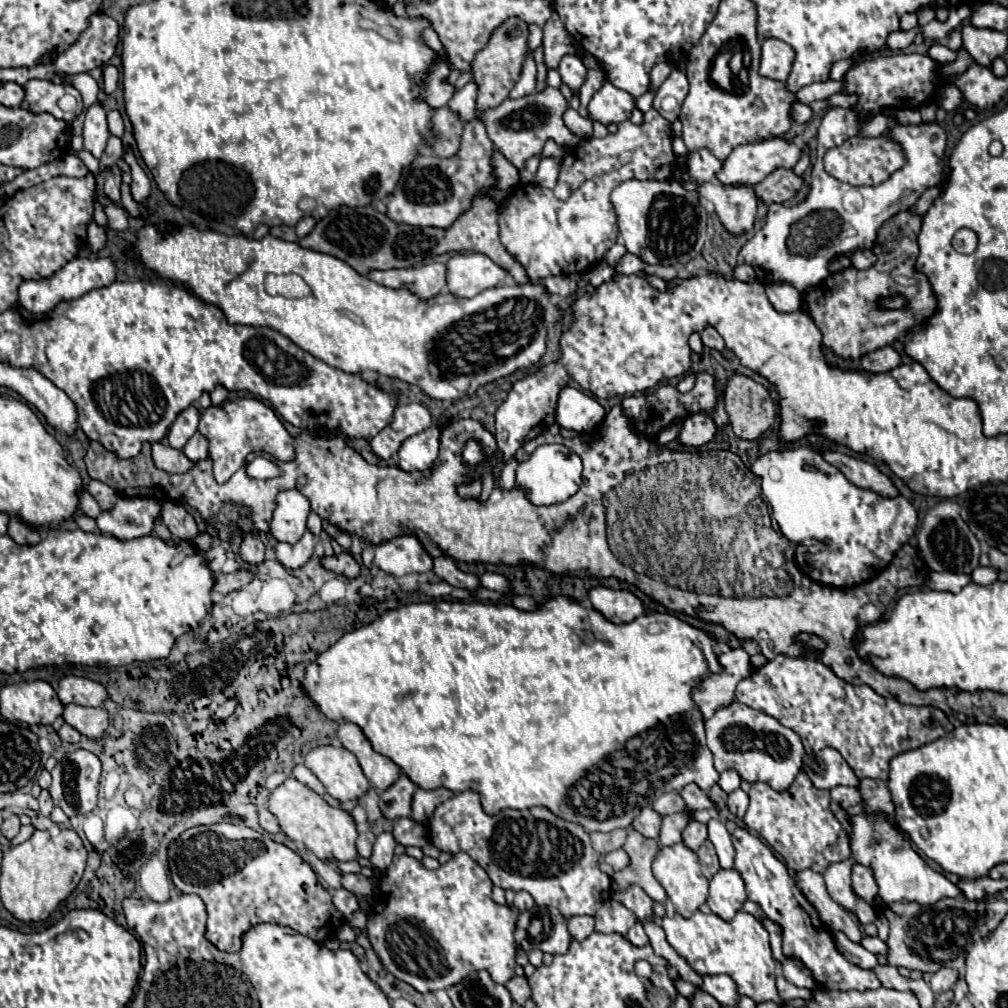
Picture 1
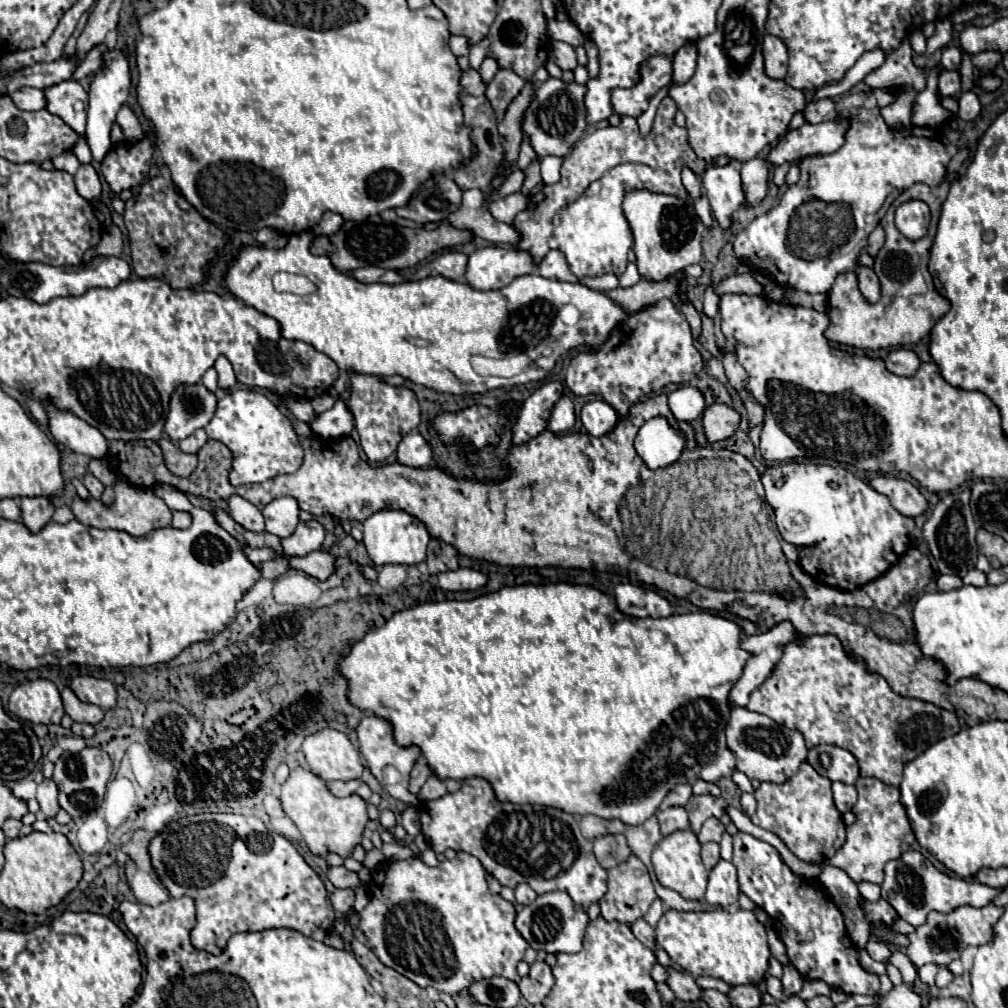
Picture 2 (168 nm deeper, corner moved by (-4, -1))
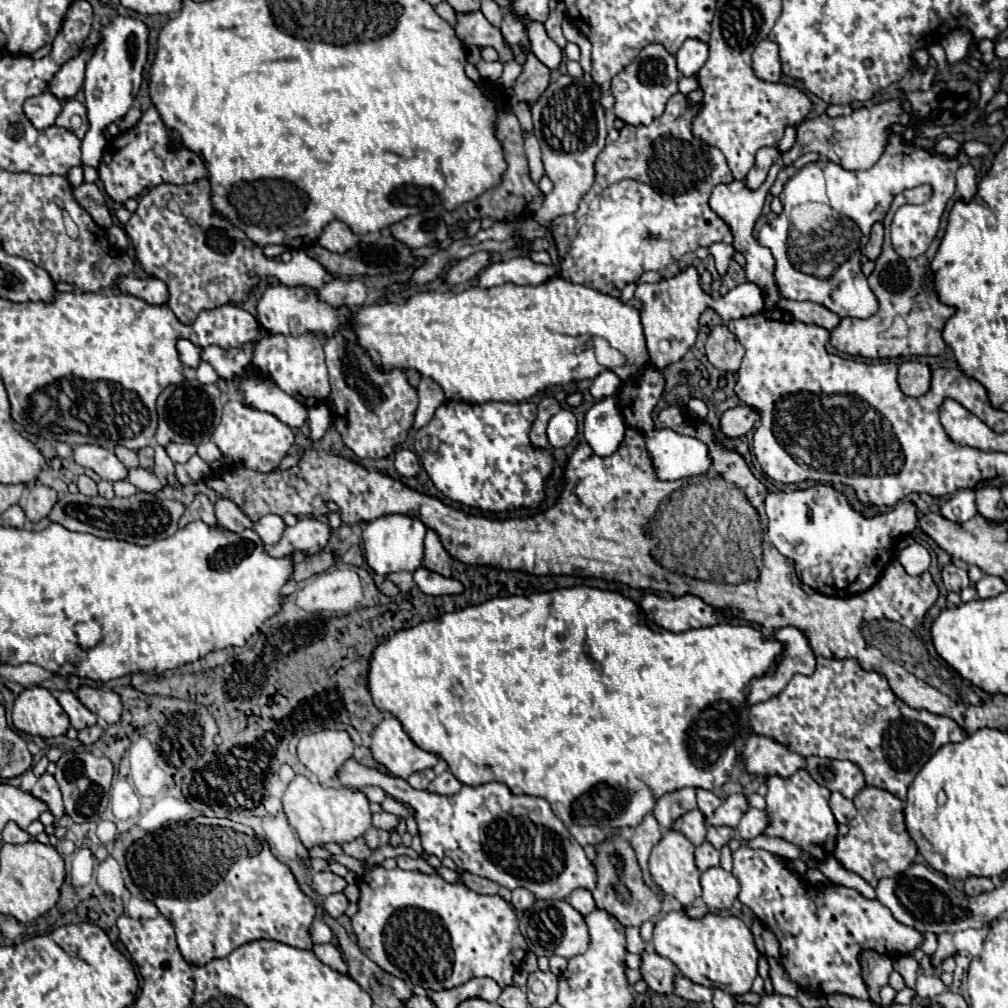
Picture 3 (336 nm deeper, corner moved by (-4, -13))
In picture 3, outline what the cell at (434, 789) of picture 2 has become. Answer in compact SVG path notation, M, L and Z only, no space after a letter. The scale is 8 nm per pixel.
M445 770L445 772L441 772L431 784L429 784L429 792L435 792L435 794L445 794L445 796L453 796L453 794L457 794L459 790L461 790L461 782L449 772L449 770Z

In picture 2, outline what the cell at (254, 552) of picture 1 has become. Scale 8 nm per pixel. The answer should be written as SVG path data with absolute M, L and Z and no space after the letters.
M231 496L229 502L229 514L237 524L241 524L245 530L263 530L265 528L265 518L257 506L247 502L241 496Z

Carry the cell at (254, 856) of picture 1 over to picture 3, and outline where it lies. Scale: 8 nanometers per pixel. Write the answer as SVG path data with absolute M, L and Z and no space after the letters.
M199 816L187 824L179 822L161 832L145 834L127 848L125 860L133 884L165 918L171 920L179 952L189 964L205 966L213 958L225 958L235 948L261 938L277 940L303 950L313 948L309 926L315 916L315 906L299 890L291 870L271 854L269 844L249 826L227 818Z

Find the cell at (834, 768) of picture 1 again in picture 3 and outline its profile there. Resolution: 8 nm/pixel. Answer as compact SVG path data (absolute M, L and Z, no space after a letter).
M811 756L807 758L807 770L817 784L829 788L831 792L841 792L845 798L855 798L865 788L861 770L849 760Z

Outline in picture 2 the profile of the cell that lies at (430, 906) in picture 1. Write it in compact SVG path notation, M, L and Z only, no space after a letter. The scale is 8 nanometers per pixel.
M457 852L453 860L441 860L435 868L425 866L417 856L383 862L381 868L373 874L369 888L371 900L367 908L359 912L359 928L367 938L367 946L385 966L397 970L399 974L405 974L405 978L413 980L417 986L431 986L451 996L467 990L467 986L481 976L503 976L519 982L517 962L523 960L529 944L515 928L513 904L503 900L501 896L491 894L485 878L487 872L481 862L467 852Z

